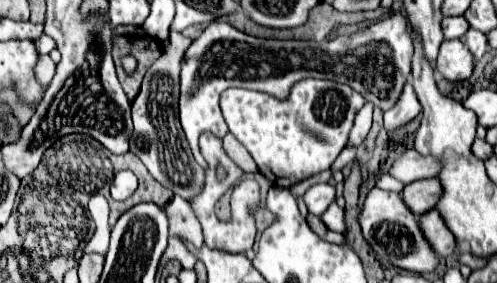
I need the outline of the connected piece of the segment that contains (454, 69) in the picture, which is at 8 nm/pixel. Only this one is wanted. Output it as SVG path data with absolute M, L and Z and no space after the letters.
M444 40L436 58L436 70L450 82L466 80L472 74L472 54L460 40Z

